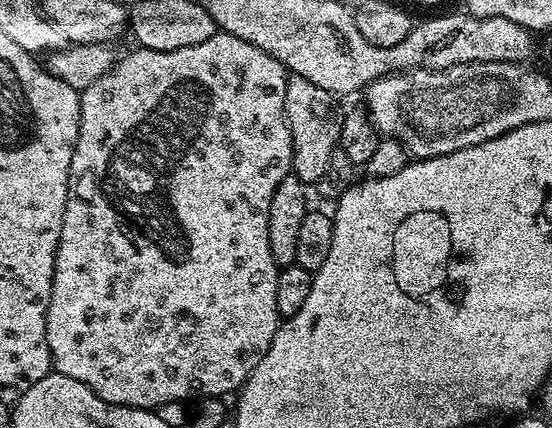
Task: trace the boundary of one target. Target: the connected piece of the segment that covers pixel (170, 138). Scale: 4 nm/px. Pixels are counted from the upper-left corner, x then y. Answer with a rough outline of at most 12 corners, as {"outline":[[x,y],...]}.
{"outline":[[217,33],[80,91],[55,374],[159,409],[280,328],[289,72]]}

